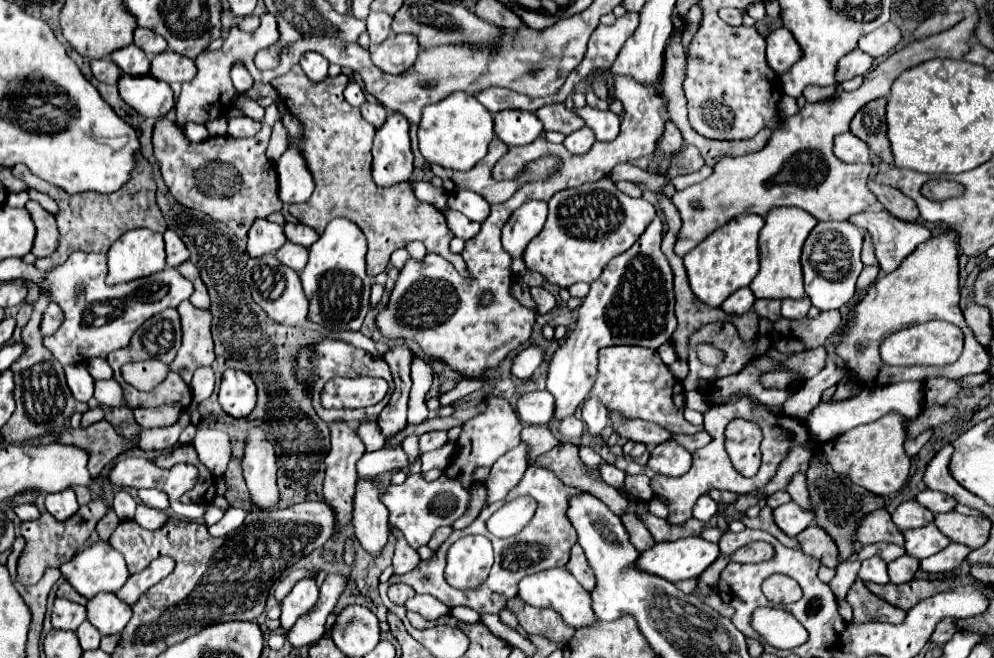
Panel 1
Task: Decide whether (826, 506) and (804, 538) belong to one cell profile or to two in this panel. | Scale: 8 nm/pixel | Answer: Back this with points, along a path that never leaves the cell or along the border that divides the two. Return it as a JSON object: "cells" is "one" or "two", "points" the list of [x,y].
{"cells":"two","points":[[814,522],[820,529],[828,532],[832,541],[836,544],[839,563]]}

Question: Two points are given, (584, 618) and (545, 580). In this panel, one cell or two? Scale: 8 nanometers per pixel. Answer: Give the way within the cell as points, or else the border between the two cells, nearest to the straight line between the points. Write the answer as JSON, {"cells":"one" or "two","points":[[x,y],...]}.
{"cells":"one","points":[[568,596]]}

